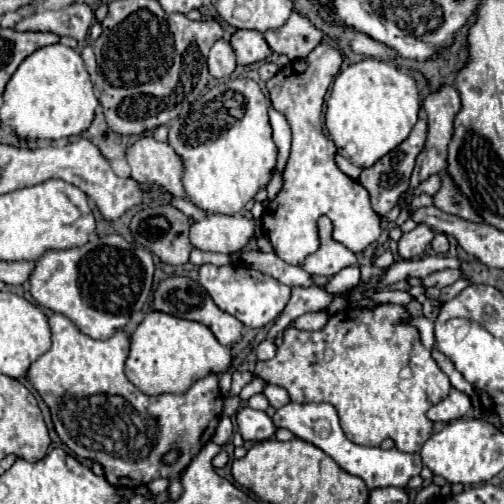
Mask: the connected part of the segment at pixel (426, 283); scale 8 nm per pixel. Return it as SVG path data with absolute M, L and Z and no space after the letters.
M440 270L440 272L434 272L432 276L426 276L426 278L422 280L422 286L424 286L424 288L430 288L430 286L444 288L444 286L454 284L460 276L462 276L462 270Z

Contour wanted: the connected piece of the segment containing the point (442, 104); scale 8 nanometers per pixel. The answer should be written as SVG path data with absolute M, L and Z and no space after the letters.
M442 86L442 88L436 88L434 92L430 92L422 100L422 106L424 106L424 110L428 114L428 140L426 140L424 150L416 158L416 168L414 168L412 178L410 178L410 190L414 190L428 176L438 174L438 172L442 172L446 168L448 142L452 138L452 122L454 122L454 116L458 114L458 110L460 110L462 104L460 104L460 94L458 94L458 90L454 86Z

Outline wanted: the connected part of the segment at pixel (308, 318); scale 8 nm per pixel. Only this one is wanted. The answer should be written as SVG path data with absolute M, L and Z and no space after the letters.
M312 312L312 314L300 316L300 318L294 322L294 326L296 326L298 330L314 332L314 330L322 330L324 324L328 322L328 318L330 318L330 314L326 314L326 312Z

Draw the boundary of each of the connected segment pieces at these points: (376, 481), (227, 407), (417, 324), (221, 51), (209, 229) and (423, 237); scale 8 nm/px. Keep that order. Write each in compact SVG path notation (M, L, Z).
M288 402L286 406L276 410L272 420L278 428L288 428L296 438L322 448L342 470L362 478L370 490L386 488L386 486L406 488L408 480L412 476L418 476L422 470L420 454L406 454L406 452L400 452L398 448L384 450L380 446L360 446L360 444L350 442L340 428L336 408L328 402L318 402L318 404L316 402L310 402L310 404Z
M239 396L223 399L223 414L231 418L235 417L240 405L241 399Z
M410 316L408 320L404 320L404 324L410 324L410 326L414 326L420 332L420 340L422 340L422 344L426 348L434 346L434 324L428 318L424 318L424 316L414 318L414 316Z
M218 40L210 54L208 54L208 70L214 78L224 78L224 76L230 76L236 68L236 56L234 56L234 50L230 46L230 42L226 40Z
M212 214L190 226L190 242L206 252L234 254L256 236L256 220L246 216Z
M418 224L412 232L402 234L402 238L398 240L398 254L406 260L418 258L424 254L424 250L432 242L432 238L434 238L434 232L428 226Z

